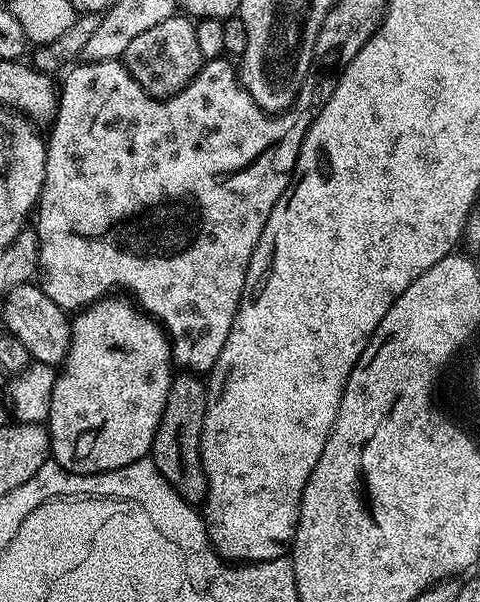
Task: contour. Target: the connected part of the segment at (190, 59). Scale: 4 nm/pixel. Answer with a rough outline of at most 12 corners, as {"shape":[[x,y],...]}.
{"shape":[[174,16],[127,44],[123,65],[170,98],[203,65],[194,23]]}

